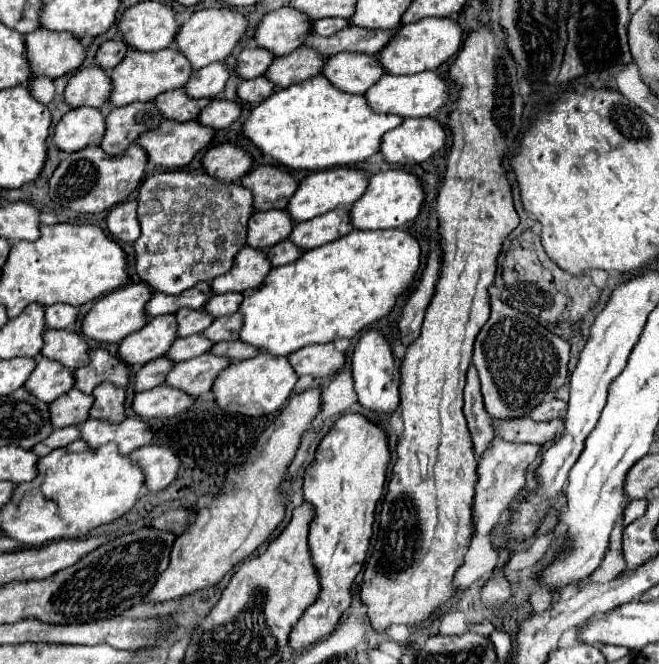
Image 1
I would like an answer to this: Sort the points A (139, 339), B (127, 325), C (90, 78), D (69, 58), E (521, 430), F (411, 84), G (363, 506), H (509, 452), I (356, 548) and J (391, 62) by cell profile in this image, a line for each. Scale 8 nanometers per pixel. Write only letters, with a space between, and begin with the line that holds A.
A
B
C
D
E
F
G I
H
J

